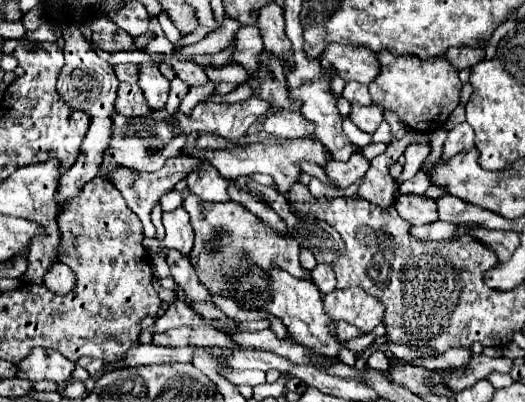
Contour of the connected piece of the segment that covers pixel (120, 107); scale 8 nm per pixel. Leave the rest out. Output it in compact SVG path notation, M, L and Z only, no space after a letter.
M127 82L119 84L115 110L121 112L123 116L143 116L151 112L141 88L137 84L127 84Z

